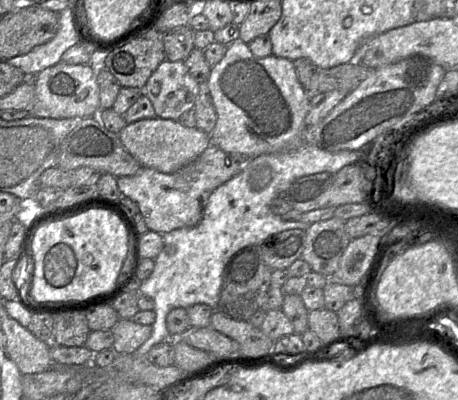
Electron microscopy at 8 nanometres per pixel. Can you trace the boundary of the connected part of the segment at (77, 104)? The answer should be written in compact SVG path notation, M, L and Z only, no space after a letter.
M58 63L39 72L32 79L35 87L35 104L30 115L41 118L65 119L97 116L100 111L100 92L93 65Z

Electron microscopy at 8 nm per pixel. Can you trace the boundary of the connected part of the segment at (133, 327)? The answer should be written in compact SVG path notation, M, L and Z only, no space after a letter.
M120 319L112 328L112 349L117 355L133 354L152 334L152 326L141 325L129 319Z

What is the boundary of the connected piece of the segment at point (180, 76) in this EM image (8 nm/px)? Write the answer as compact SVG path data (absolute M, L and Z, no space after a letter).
M165 59L152 73L143 87L143 95L148 97L153 105L156 117L163 119L178 120L185 112L193 109L200 91L199 82L190 74L184 61L172 62Z

